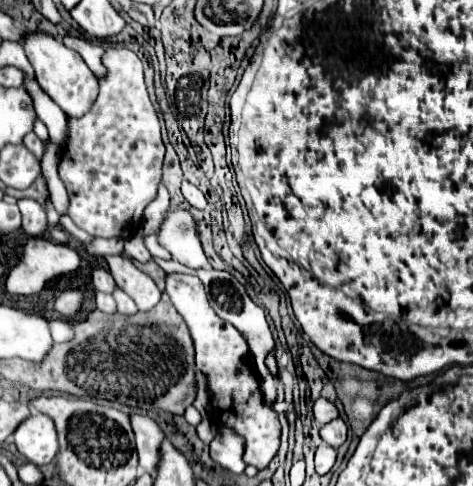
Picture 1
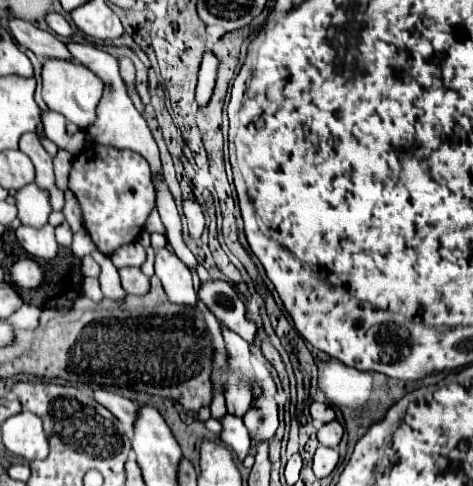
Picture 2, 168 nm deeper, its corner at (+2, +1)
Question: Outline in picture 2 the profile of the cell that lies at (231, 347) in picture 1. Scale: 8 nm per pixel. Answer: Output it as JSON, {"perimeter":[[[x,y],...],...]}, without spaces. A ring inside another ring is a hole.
{"perimeter":[[[162,247],[156,251],[154,267],[156,267],[156,275],[160,277],[170,301],[174,301],[178,305],[194,305],[196,307],[192,273],[170,249]]]}

